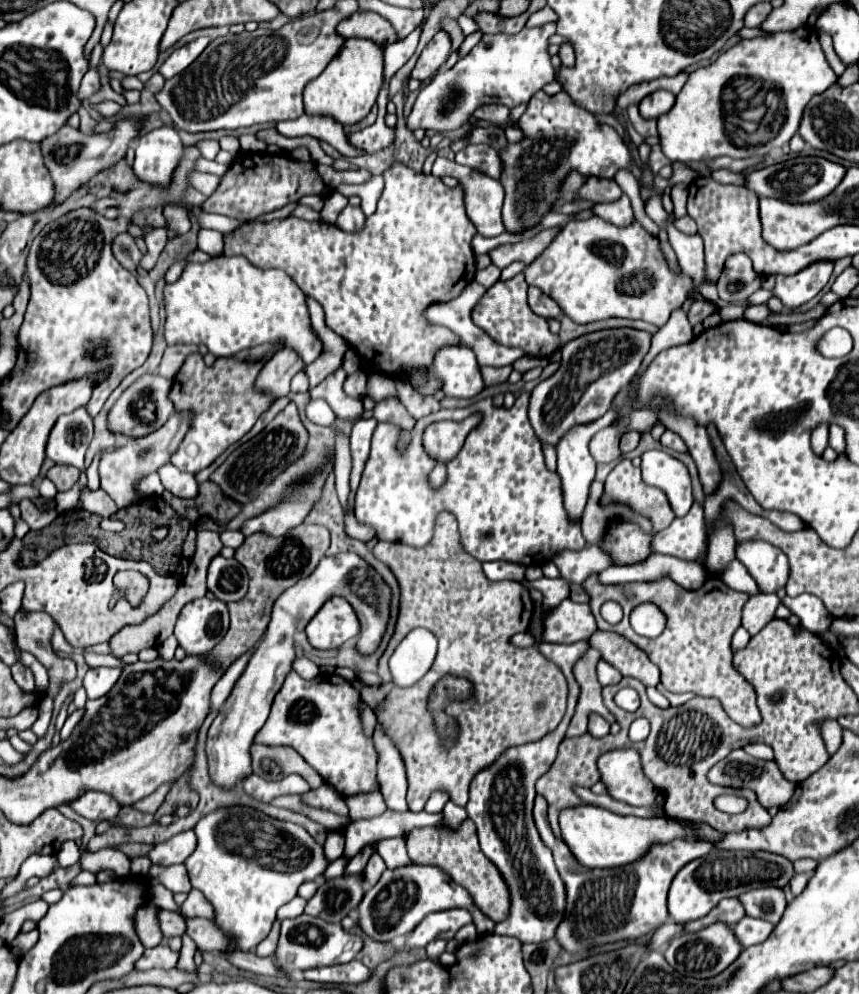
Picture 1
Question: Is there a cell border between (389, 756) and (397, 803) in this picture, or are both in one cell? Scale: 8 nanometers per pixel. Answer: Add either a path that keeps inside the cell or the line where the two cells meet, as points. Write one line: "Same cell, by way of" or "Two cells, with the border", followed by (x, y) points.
Same cell, by way of (397, 780)

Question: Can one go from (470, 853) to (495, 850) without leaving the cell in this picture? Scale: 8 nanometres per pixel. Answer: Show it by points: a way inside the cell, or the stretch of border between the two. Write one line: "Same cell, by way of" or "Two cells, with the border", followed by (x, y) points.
Two cells, with the border (469, 822), (475, 824), (477, 828), (481, 851), (497, 867), (497, 871), (500, 871), (510, 891), (509, 915), (507, 915), (504, 921), (496, 922)

